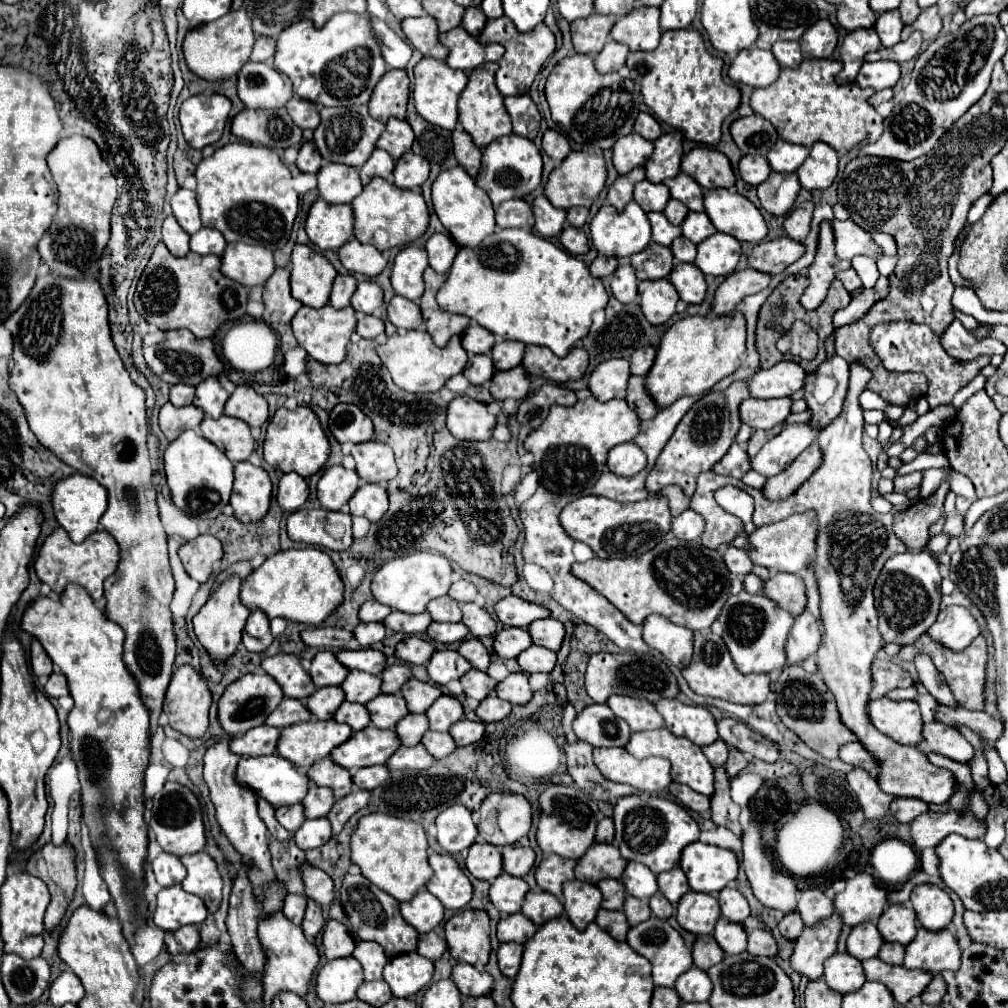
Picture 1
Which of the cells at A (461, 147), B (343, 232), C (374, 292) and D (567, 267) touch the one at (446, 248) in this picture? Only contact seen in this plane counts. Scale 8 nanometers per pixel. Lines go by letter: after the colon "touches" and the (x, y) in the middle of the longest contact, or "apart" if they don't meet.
A: apart
B: apart
C: apart
D: touches (453, 260)

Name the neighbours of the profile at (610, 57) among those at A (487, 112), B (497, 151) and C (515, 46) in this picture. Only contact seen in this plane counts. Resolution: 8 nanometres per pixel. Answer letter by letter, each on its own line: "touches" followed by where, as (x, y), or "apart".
A: apart
B: apart
C: apart

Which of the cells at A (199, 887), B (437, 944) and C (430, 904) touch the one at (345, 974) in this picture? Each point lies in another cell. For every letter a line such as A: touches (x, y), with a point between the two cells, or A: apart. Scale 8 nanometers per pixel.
A: apart
B: apart
C: apart

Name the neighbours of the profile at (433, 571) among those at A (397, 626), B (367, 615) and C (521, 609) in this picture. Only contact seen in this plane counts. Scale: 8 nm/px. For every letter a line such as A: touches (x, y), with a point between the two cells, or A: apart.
A: touches (408, 612)
B: touches (382, 603)
C: apart

